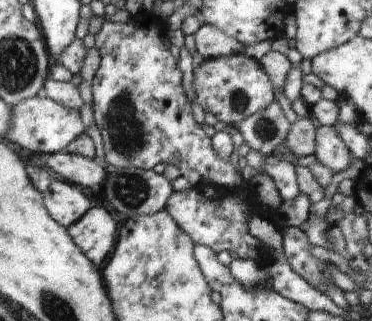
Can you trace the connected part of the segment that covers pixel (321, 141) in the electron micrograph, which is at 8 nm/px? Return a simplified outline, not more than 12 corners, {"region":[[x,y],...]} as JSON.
{"region":[[334,126],[316,129],[317,160],[342,172],[352,162]]}

